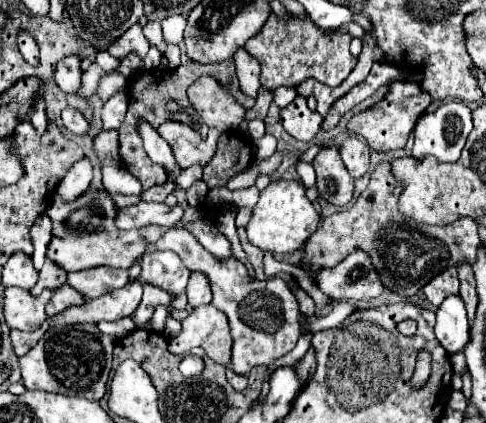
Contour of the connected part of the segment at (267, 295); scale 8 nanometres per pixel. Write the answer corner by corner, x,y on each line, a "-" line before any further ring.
181,227
167,229
155,245
157,249
175,251
189,271
201,271
209,277
213,305
221,309
229,319
233,335
231,369
237,375
247,375
257,365
269,365
295,347
297,339
301,337
301,311
295,295
281,277
271,277
265,281
251,279
243,263
233,257
217,259

